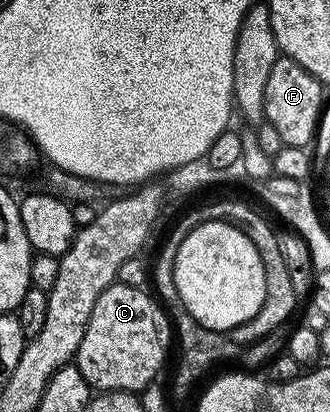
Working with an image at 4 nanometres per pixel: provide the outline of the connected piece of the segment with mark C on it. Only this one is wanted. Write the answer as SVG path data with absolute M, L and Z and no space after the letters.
M116 284L101 292L97 304L93 304L93 316L89 316L81 348L73 359L92 391L142 392L158 379L155 377L163 366L163 349L167 346L163 335L167 326L159 322L159 310L147 293L146 289Z

